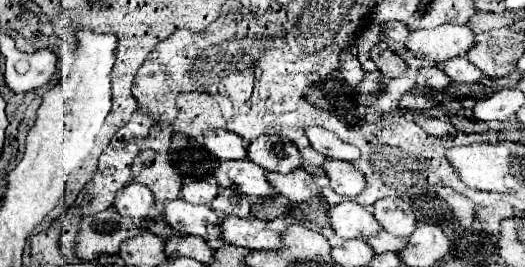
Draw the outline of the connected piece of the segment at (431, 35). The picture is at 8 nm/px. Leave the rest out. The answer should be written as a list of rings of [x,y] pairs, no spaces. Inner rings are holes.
[[[438,26],[432,30],[414,30],[406,40],[406,48],[436,64],[456,56],[464,56],[476,44],[476,34],[468,26]]]

